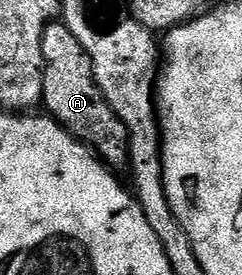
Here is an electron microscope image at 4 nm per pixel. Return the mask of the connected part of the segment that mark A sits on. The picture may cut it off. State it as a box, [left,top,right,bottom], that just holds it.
[42,20,130,168]

